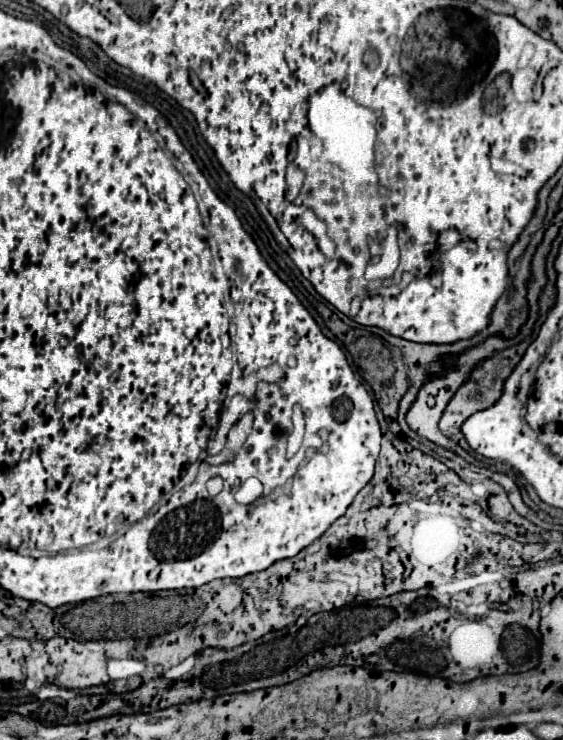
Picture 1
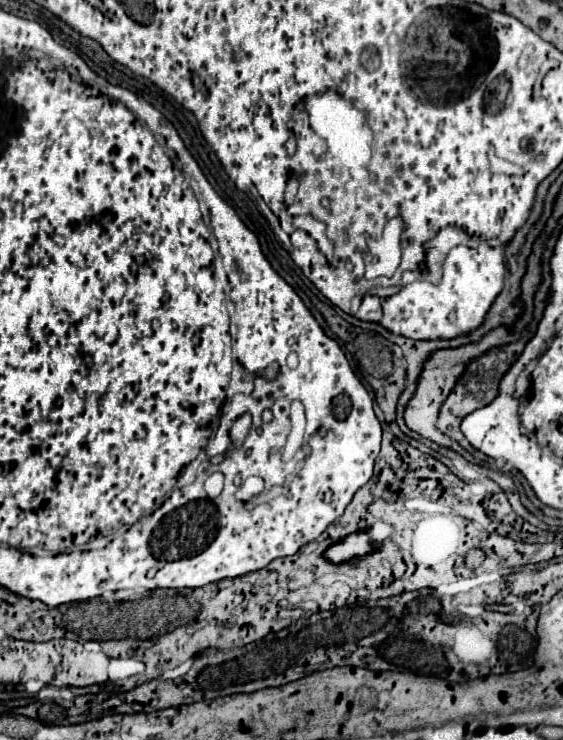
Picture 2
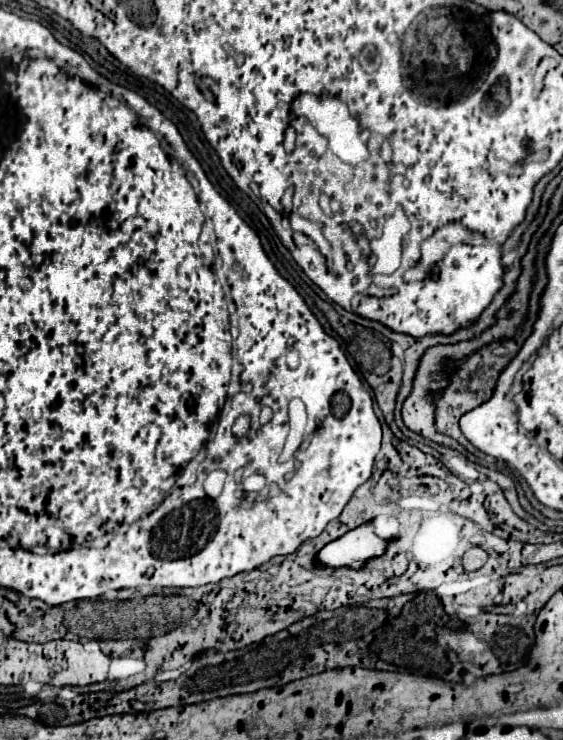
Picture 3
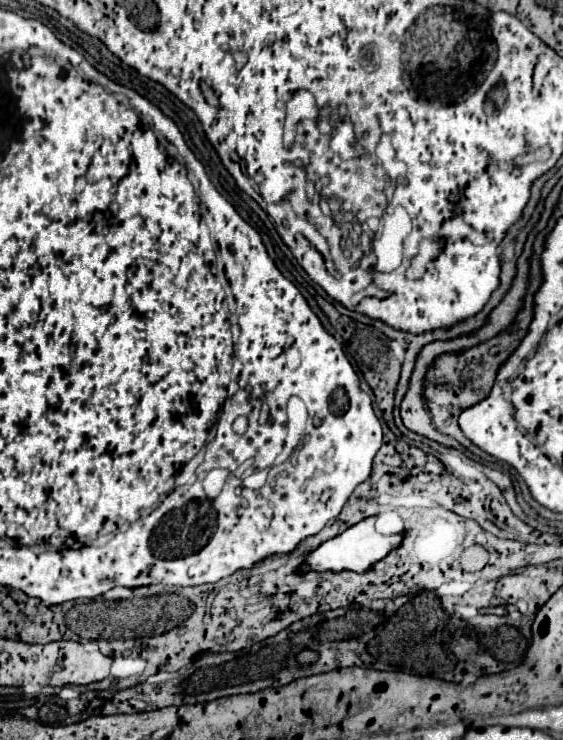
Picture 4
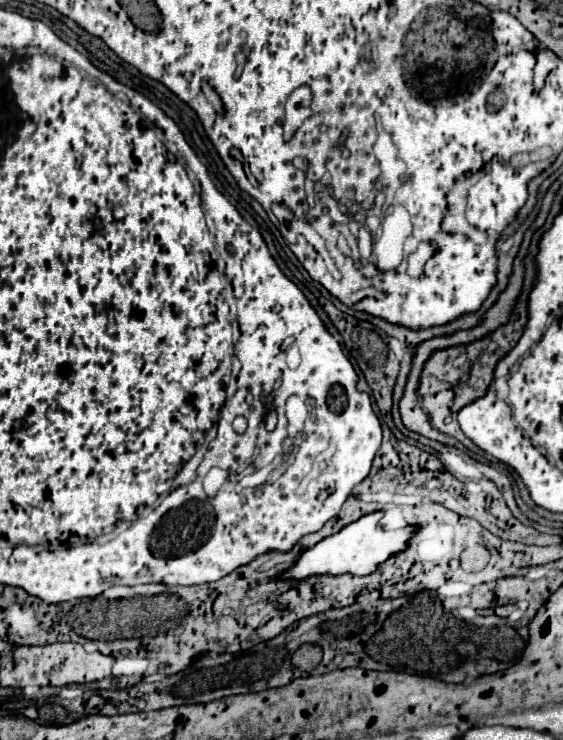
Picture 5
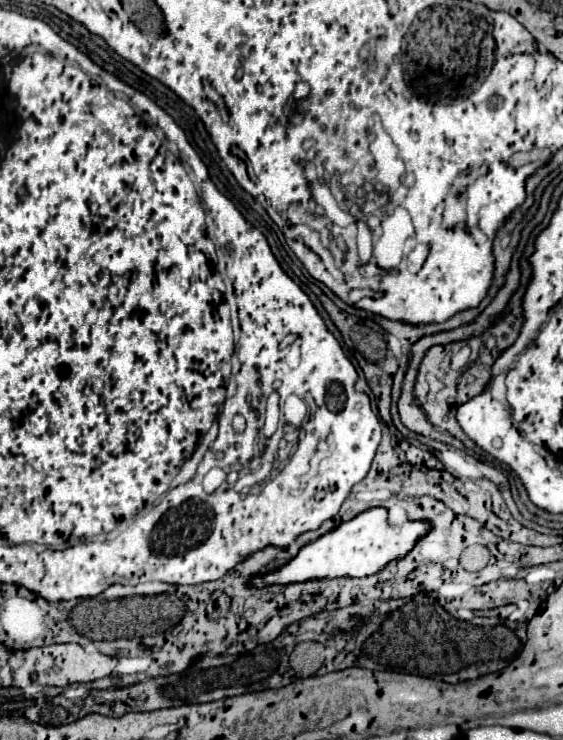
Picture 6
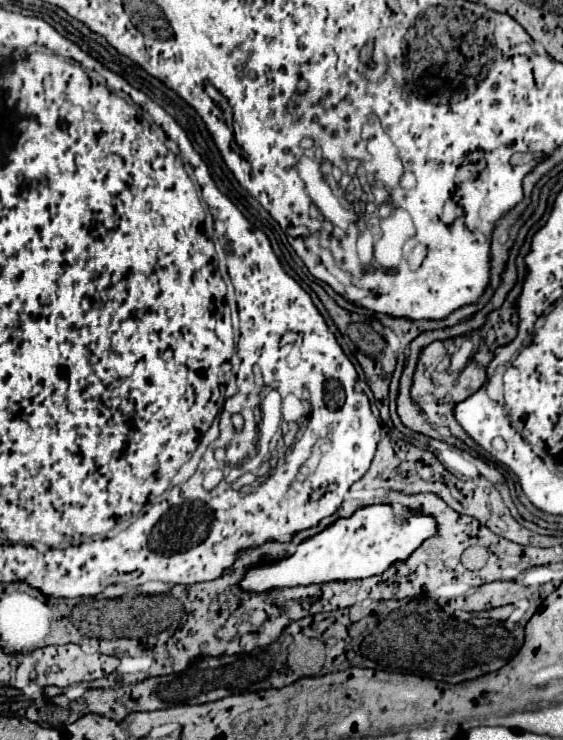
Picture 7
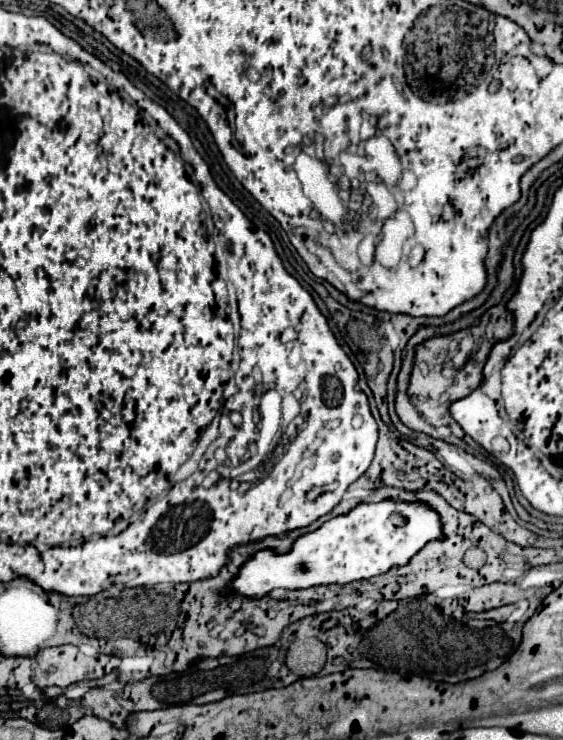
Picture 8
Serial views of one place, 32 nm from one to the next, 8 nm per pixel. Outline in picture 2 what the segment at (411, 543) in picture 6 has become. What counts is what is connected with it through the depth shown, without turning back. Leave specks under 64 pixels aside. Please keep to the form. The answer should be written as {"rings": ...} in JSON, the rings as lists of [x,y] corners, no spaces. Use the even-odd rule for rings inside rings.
{"rings":[[[358,530],[348,534],[344,540],[330,544],[322,556],[332,564],[342,564],[342,562],[354,562],[356,558],[362,558],[366,554],[374,554],[378,548],[380,544],[370,538],[368,530]]]}

